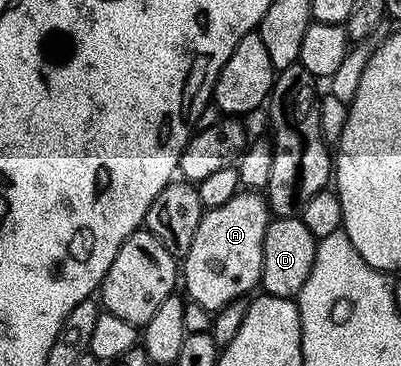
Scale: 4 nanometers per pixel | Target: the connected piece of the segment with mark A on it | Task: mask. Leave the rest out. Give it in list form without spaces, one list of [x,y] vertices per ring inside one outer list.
[[[238,191],[223,207],[204,210],[191,251],[183,258],[183,289],[185,285],[188,300],[216,315],[232,301],[242,300],[244,293],[252,294],[261,280],[263,239],[270,220],[269,202],[257,191]]]

